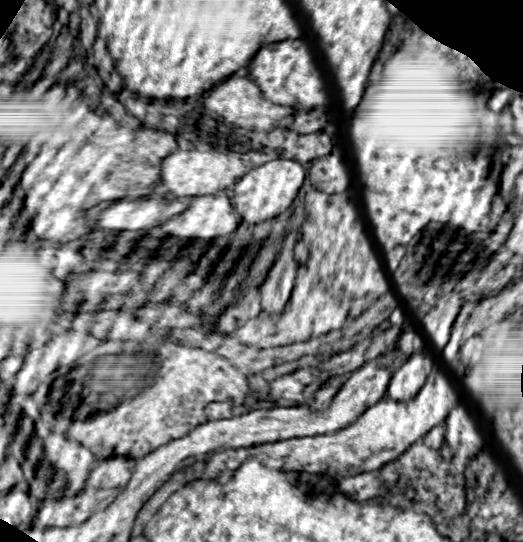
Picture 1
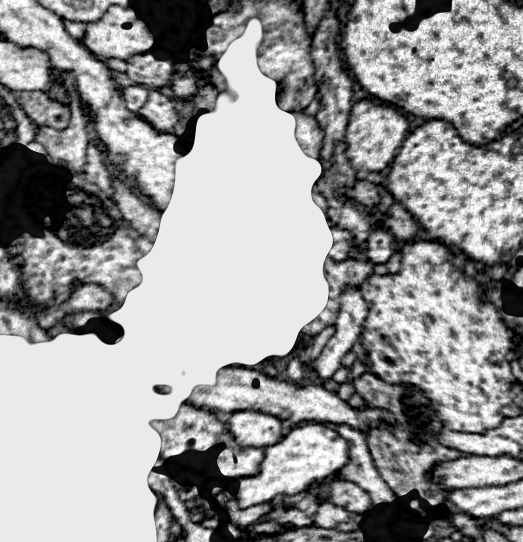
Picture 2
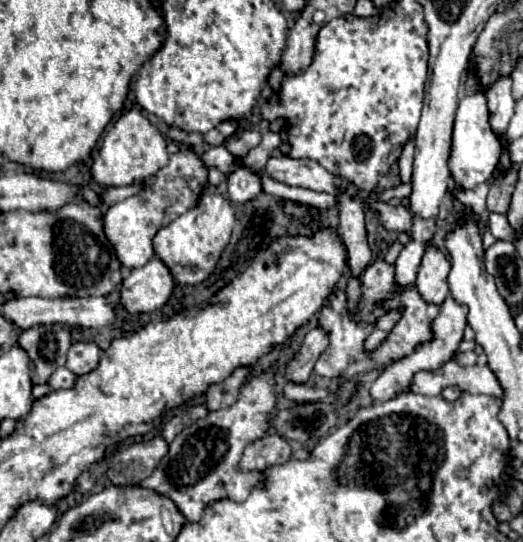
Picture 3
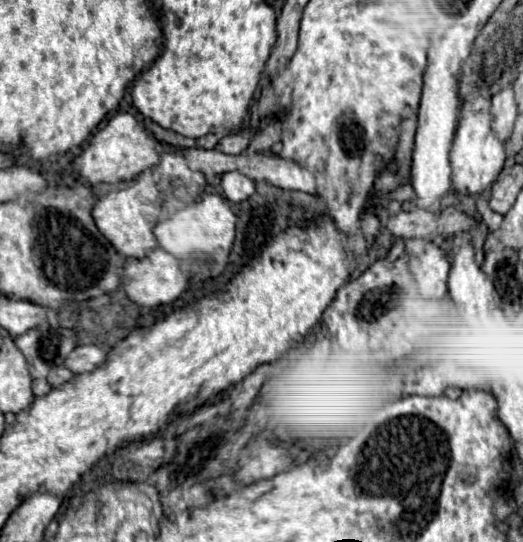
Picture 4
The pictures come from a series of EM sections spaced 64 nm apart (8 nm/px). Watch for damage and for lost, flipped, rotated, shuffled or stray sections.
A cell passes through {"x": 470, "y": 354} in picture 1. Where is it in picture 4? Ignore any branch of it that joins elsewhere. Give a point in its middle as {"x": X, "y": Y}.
{"x": 501, "y": 197}

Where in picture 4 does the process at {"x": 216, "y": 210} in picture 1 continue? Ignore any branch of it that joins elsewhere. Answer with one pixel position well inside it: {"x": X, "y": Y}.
{"x": 153, "y": 280}

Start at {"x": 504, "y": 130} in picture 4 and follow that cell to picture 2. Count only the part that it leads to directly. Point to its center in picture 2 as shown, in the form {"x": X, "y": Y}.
{"x": 485, "y": 503}

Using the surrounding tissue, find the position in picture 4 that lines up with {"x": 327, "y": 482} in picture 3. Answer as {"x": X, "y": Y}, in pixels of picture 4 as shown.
{"x": 350, "y": 489}

